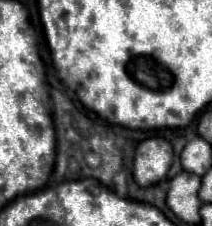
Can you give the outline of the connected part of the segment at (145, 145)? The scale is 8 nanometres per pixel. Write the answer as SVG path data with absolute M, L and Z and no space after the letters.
M162 137L144 139L136 147L134 181L140 187L150 187L162 181L172 163L172 145Z

